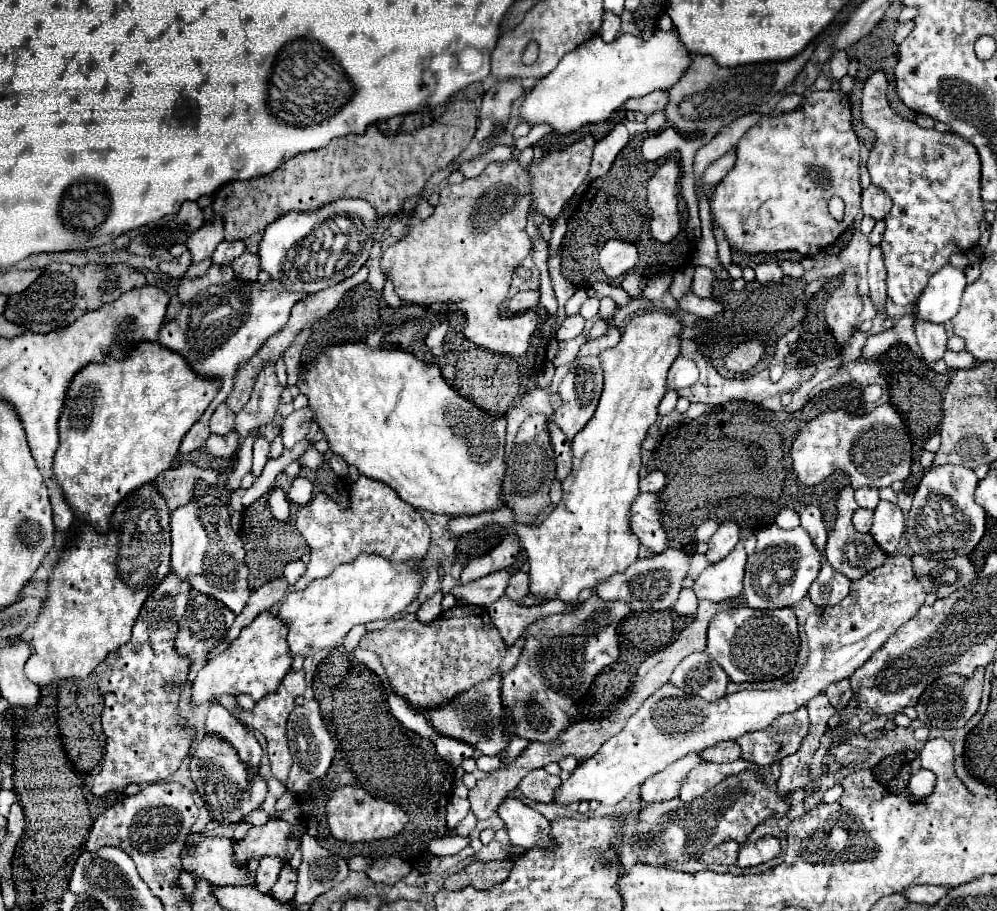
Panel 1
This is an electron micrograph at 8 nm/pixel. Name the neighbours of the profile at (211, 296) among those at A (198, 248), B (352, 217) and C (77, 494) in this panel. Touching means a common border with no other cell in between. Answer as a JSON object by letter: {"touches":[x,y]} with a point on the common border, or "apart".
{"A":"apart","B":{"touches":[286,286]},"C":{"touches":[200,377]}}

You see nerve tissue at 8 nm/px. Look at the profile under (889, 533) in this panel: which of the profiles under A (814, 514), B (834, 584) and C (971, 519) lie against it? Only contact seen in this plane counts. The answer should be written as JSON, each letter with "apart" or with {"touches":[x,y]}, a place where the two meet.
{"A":"apart","B":"apart","C":{"touches":[904,526]}}

